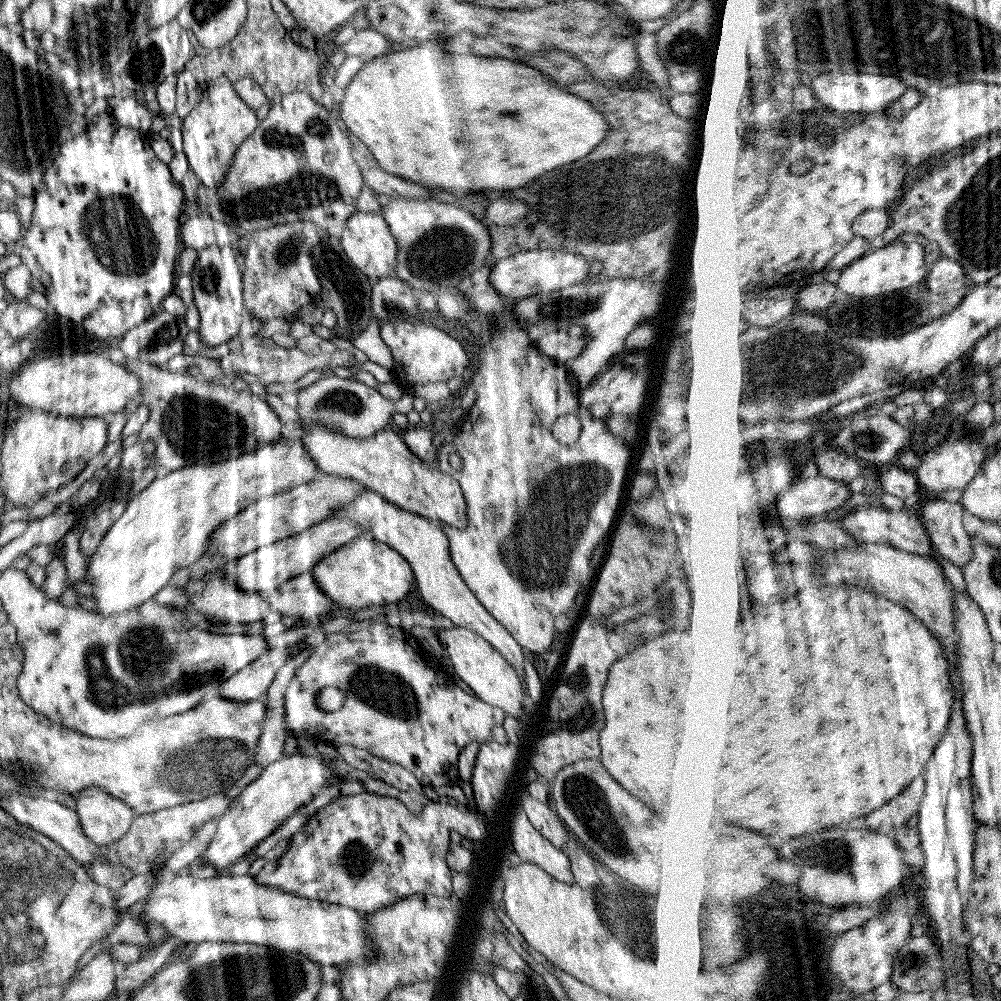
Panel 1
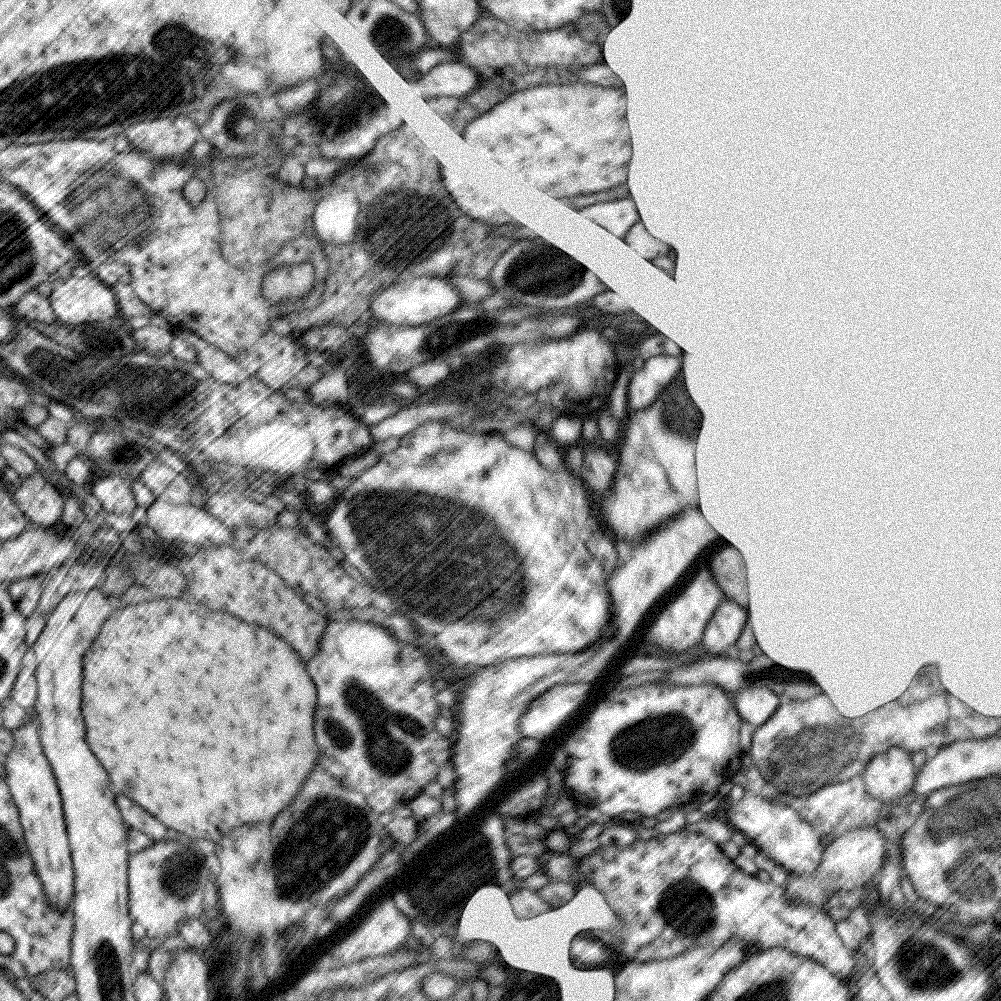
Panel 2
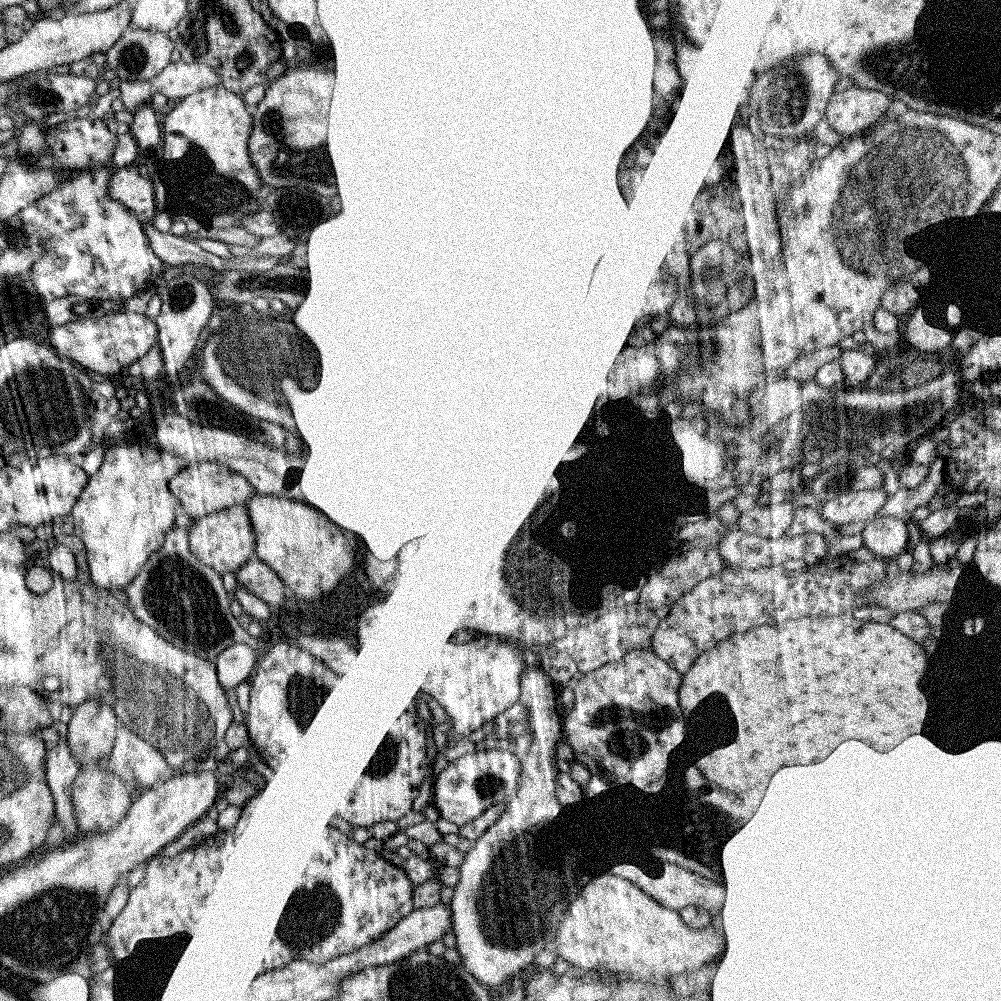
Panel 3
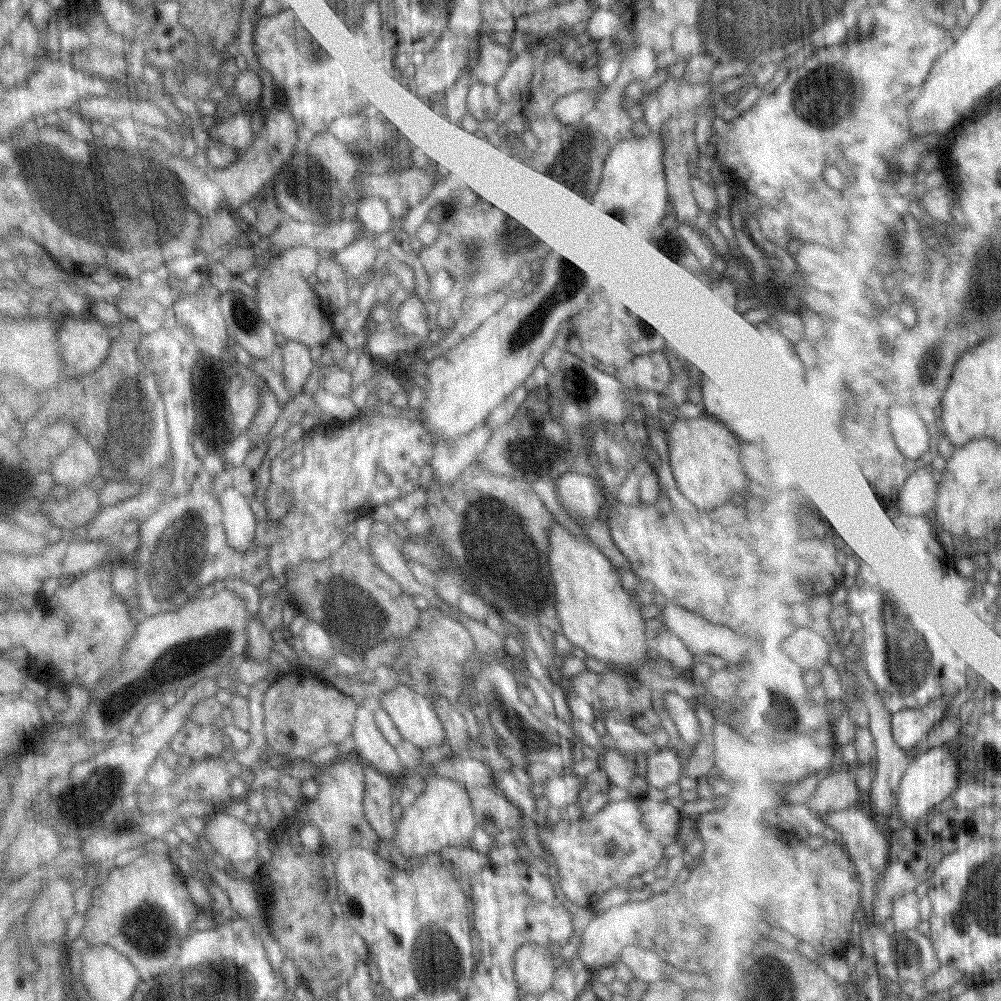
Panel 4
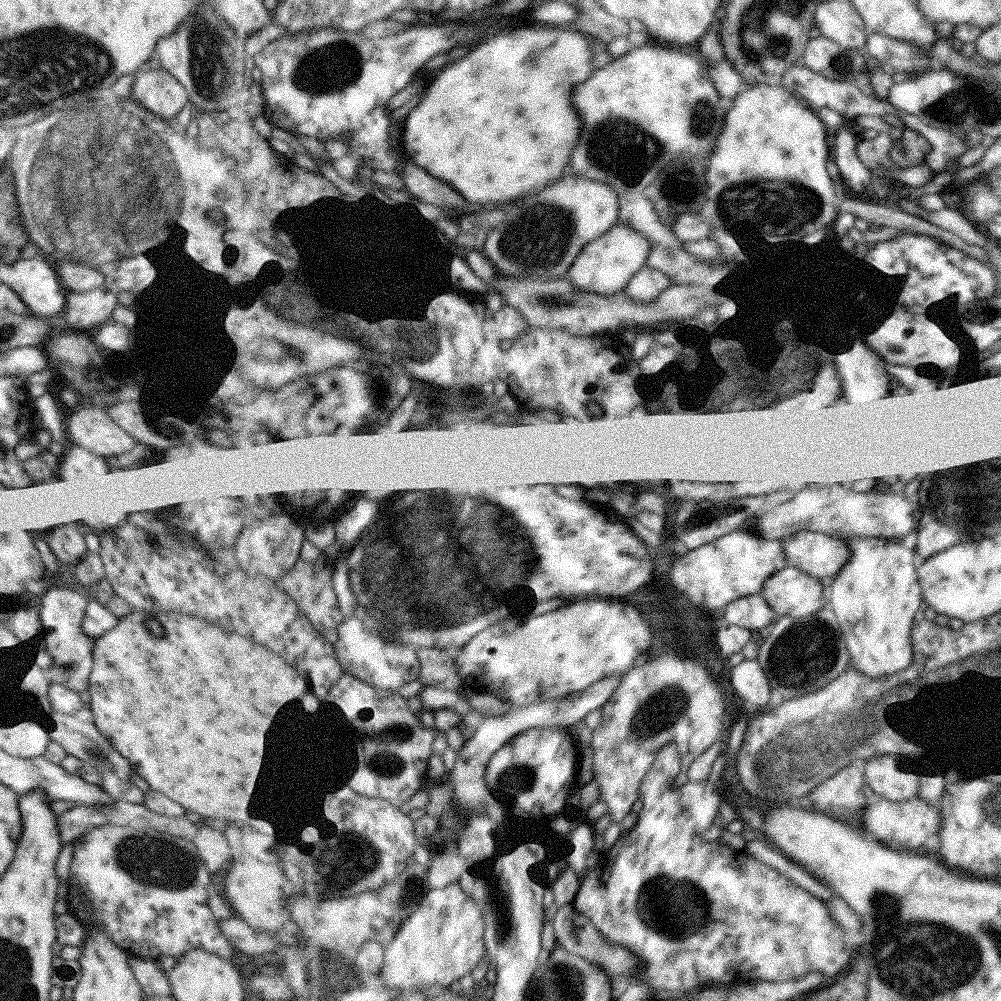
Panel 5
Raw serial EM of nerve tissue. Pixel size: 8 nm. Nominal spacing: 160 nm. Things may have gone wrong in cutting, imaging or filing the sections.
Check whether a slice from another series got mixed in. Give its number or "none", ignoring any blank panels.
4

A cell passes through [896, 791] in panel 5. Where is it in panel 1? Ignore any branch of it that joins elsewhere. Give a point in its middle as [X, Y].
[102, 819]

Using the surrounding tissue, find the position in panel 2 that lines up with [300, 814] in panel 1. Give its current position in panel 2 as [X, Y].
[724, 843]

